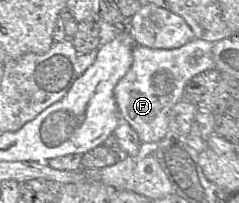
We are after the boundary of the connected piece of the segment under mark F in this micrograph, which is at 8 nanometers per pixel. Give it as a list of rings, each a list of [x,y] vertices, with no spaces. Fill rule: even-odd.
[[[194,39],[177,49],[150,49],[135,45],[133,63],[114,89],[119,115],[138,134],[144,147],[156,145],[170,135],[168,113],[182,100],[183,91],[194,76],[215,68],[212,42]]]

